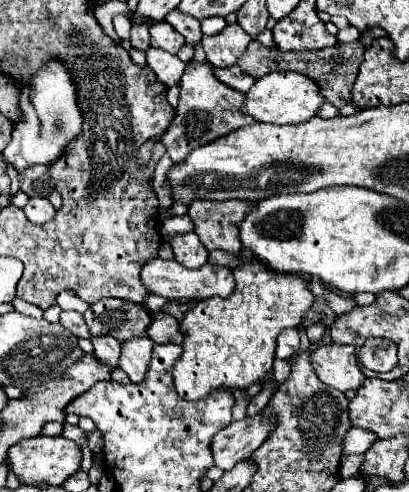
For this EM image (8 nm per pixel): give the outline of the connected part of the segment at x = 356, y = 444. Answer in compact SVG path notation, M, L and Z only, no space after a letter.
M351 427L347 431L347 435L343 437L343 455L361 455L365 453L373 443L377 441L377 437L365 429L355 429Z

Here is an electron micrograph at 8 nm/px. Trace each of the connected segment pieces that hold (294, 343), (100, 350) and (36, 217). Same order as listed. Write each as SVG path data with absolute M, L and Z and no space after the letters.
M285 329L277 337L277 349L275 357L277 359L289 359L299 351L299 335L297 329Z
M109 335L93 337L93 355L103 363L105 367L117 369L119 367L119 355L121 355L121 343Z
M31 197L23 207L25 215L33 223L47 223L55 217L55 207L45 197Z

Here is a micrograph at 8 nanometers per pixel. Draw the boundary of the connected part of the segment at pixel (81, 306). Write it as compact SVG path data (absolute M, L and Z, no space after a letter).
M61 291L61 293L57 295L57 305L59 305L63 311L75 309L75 311L79 311L79 313L85 313L85 311L89 309L89 305L87 305L83 299L79 299L73 291Z

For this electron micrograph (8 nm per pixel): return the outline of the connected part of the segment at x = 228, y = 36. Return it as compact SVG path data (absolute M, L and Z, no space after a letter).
M227 25L221 33L203 37L203 49L207 53L207 61L215 67L231 67L237 63L241 53L247 49L251 37L237 25Z

